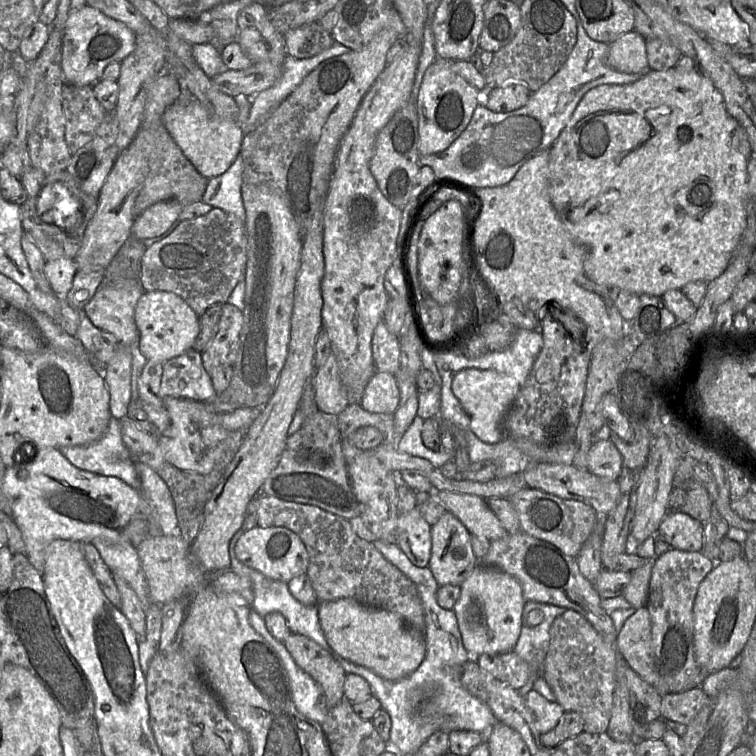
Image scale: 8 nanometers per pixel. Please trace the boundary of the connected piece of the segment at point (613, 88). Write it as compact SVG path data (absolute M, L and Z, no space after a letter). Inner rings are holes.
M673 67L666 70L647 70L642 77L630 84L602 84L590 89L580 100L573 115L565 128L560 132L557 139L549 149L549 170L550 170L550 199L558 212L558 215L564 224L566 230L584 250L583 269L584 273L594 283L605 286L607 288L618 288L630 293L635 293L638 296L641 294L649 294L662 297L662 295L670 289L682 289L688 282L710 281L719 277L727 268L732 255L738 246L741 235L746 227L746 208L747 208L747 191L748 191L748 171L747 164L751 157L751 145L747 134L739 122L728 112L724 97L713 81L699 69L695 70L680 70Z

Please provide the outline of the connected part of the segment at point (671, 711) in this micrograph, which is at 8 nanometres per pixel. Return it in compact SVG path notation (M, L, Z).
M699 686L679 693L665 694L661 703L661 718L687 725L710 699Z

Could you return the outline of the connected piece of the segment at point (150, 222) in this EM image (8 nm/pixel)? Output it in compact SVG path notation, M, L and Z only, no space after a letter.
M177 200L161 201L151 205L139 215L132 227L132 237L137 240L161 236L180 217L184 204Z

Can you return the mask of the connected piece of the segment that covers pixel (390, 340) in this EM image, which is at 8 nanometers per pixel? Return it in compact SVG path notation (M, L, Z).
M383 320L374 330L371 345L376 370L395 375L400 368L399 338L389 331Z

